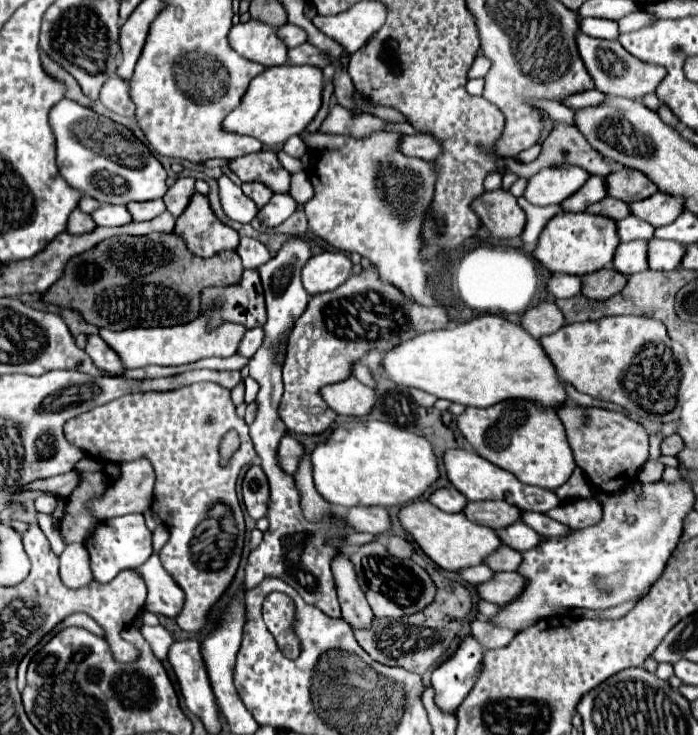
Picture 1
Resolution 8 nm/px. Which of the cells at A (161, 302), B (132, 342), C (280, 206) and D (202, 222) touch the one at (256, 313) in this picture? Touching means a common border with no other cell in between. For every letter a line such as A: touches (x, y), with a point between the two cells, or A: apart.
A: touches (216, 285)
B: touches (221, 325)
C: apart
D: apart

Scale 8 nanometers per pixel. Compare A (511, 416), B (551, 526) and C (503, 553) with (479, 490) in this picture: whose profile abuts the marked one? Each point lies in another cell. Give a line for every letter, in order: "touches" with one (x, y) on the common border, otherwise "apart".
A: touches (510, 472)
B: touches (533, 511)
C: apart

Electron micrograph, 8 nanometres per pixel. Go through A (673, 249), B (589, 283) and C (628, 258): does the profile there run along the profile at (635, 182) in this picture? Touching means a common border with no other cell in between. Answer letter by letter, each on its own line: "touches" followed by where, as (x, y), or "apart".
A: apart
B: apart
C: apart

